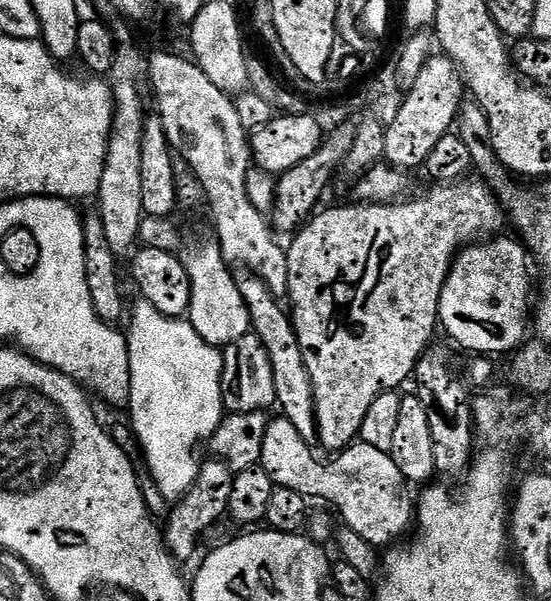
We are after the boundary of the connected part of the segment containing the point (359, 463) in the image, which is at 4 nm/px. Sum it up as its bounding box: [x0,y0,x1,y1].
[260,416,415,548]

